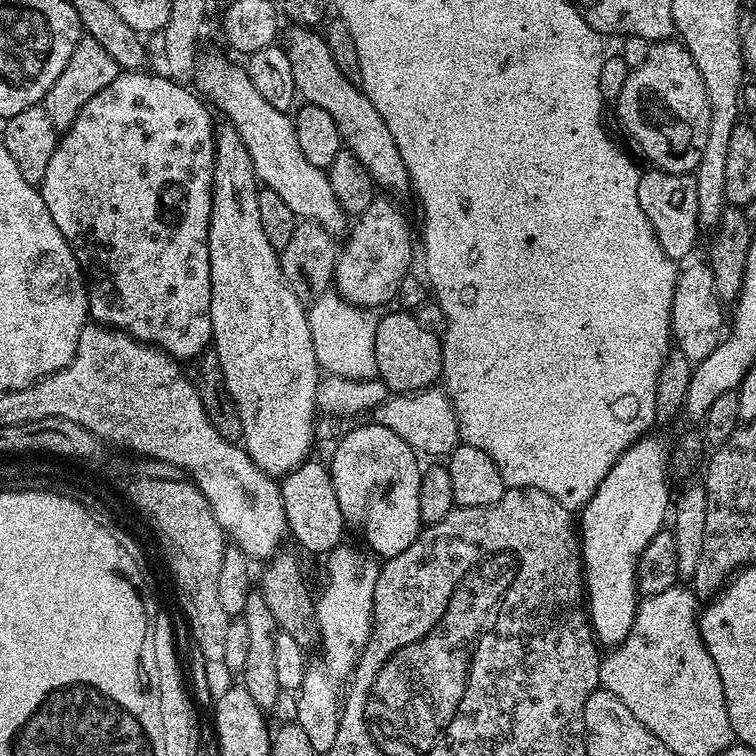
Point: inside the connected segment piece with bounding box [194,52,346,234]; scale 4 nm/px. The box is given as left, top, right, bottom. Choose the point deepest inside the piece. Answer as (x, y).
(270, 135)

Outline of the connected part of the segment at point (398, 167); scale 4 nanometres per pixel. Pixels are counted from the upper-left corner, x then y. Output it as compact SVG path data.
M299 26L289 29L288 41L283 41L282 47L290 58L290 70L294 74L299 99L305 104L322 106L322 110L334 118L334 126L338 126L343 147L352 151L358 162L370 170L377 189L388 194L407 193L410 181L402 154L398 154L398 145L394 143L386 122L382 122L382 114L374 110L374 102L370 102L368 93L363 87L352 84L350 78L346 78L346 74L334 66L334 58L330 58L330 50L319 31Z

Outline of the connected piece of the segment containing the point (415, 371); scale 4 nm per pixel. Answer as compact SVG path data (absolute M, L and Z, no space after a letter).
M411 311L388 312L380 316L378 330L374 334L374 358L378 362L376 375L385 385L387 391L392 394L405 392L420 392L423 388L431 388L441 379L444 370L444 349L441 337L434 335Z

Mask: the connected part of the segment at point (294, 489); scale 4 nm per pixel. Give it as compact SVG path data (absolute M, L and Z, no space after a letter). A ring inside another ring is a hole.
M309 458L283 477L279 485L291 539L296 539L308 552L327 554L333 548L341 547L343 540L340 539L346 533L346 525L329 465L324 462L319 464L315 458Z

